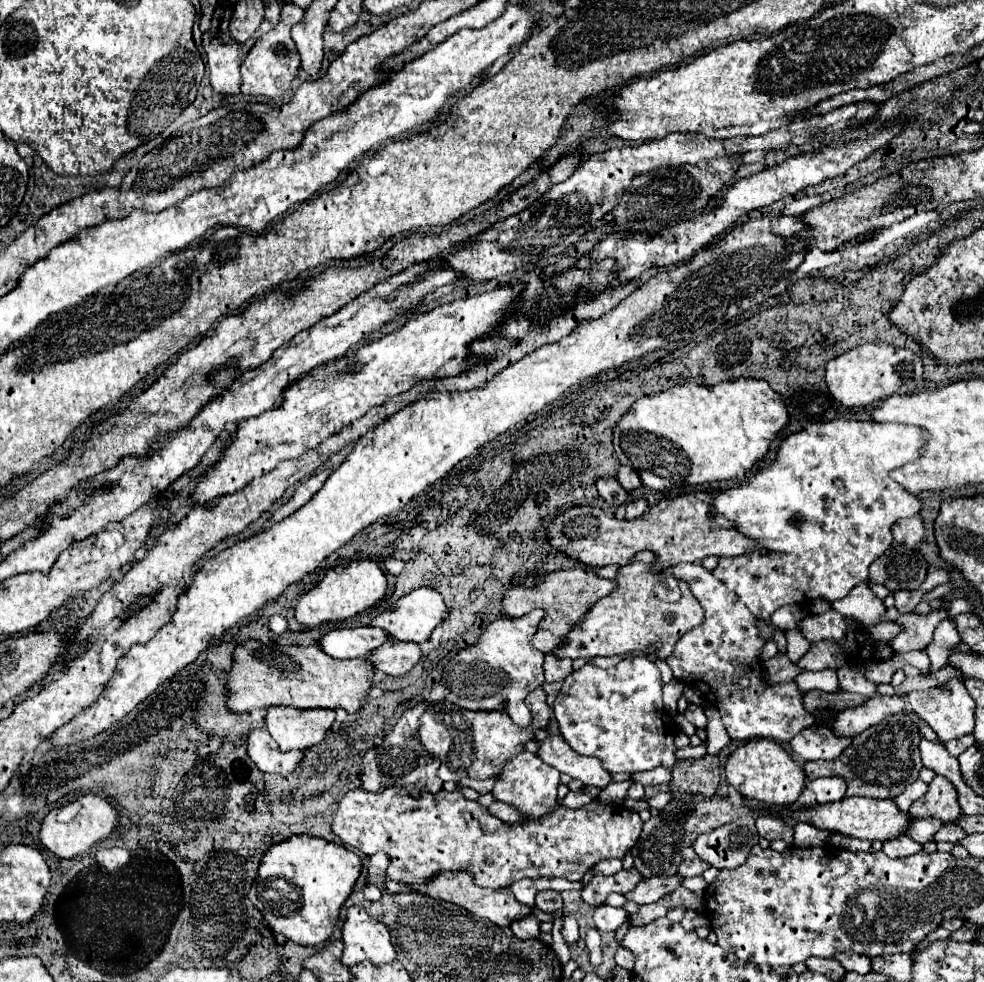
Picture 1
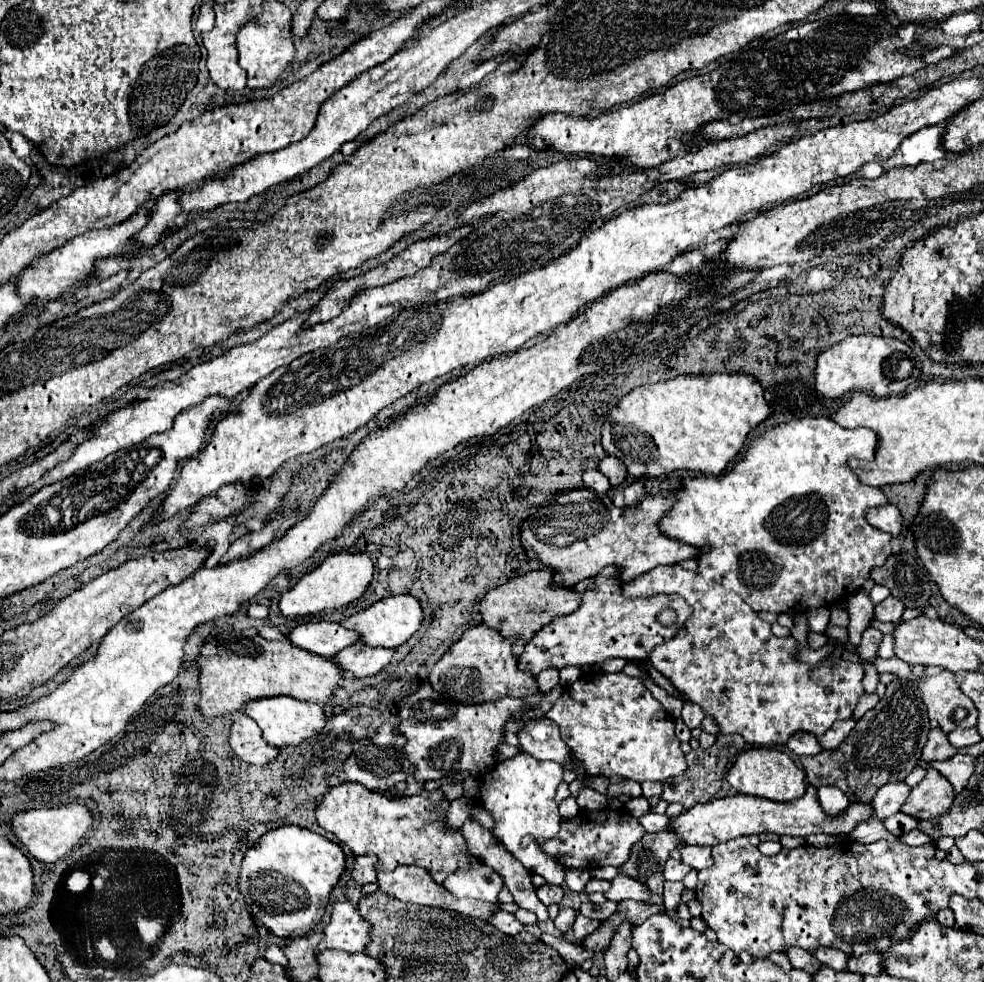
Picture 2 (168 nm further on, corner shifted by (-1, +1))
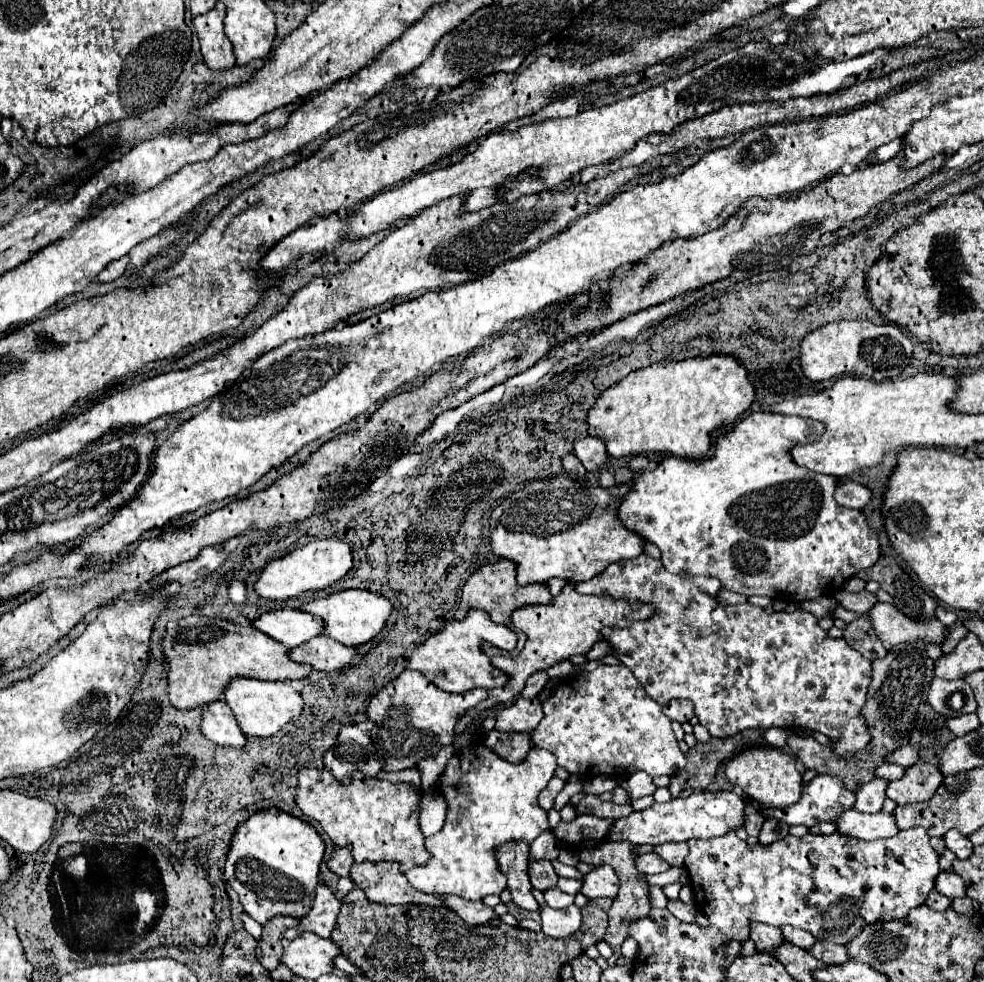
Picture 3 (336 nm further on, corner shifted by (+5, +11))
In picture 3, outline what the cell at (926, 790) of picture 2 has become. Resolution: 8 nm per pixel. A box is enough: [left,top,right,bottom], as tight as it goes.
[887,761,943,805]

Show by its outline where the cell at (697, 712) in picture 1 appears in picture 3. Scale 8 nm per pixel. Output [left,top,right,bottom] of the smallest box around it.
[663,699,695,723]

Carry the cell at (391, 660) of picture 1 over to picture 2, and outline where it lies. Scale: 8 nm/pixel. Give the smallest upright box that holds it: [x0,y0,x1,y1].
[333,643,393,677]

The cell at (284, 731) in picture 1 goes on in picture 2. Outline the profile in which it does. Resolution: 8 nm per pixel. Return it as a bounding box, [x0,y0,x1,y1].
[243,695,325,747]

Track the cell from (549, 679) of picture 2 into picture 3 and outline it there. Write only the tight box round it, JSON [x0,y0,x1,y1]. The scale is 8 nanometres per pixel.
[521,673,549,697]

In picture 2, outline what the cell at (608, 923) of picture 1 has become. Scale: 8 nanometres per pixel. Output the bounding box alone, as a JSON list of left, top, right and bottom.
[563,915,599,943]

